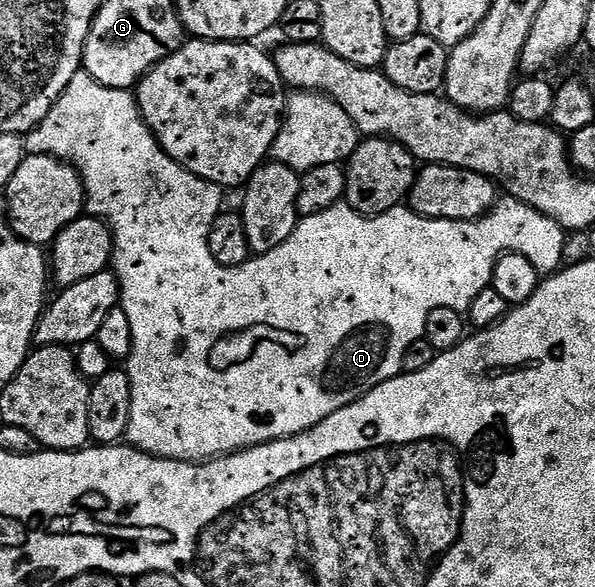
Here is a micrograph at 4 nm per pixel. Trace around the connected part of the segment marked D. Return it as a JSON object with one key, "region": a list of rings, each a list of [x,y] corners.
{"region":[[[83,72],[76,74],[74,80],[70,80],[70,84],[62,92],[60,99],[58,99],[57,102],[53,102],[50,112],[46,116],[46,120],[42,120],[42,124],[38,124],[34,127],[24,138],[24,149],[28,154],[48,154],[52,158],[60,159],[61,162],[69,163],[73,169],[76,170],[76,173],[79,175],[79,181],[83,186],[84,205],[87,213],[91,215],[91,217],[100,218],[103,222],[107,222],[108,228],[112,232],[110,270],[111,273],[116,275],[116,284],[120,287],[120,301],[118,304],[126,312],[126,320],[130,324],[130,332],[132,333],[132,354],[128,357],[126,363],[128,379],[130,380],[130,420],[128,421],[126,438],[137,450],[141,450],[143,454],[153,454],[155,458],[169,458],[170,460],[178,460],[179,462],[207,462],[210,458],[219,458],[226,454],[234,454],[238,450],[246,449],[247,446],[261,446],[267,442],[278,440],[279,438],[289,438],[295,434],[306,432],[310,428],[314,428],[322,420],[326,420],[326,416],[330,416],[334,412],[338,412],[342,407],[349,406],[352,402],[356,402],[363,394],[369,394],[378,384],[382,384],[386,380],[390,380],[401,373],[400,365],[402,364],[402,356],[406,356],[406,348],[410,348],[410,344],[414,344],[414,340],[424,337],[426,316],[430,316],[430,312],[434,312],[434,308],[454,308],[461,312],[467,312],[470,308],[470,304],[474,304],[478,292],[482,292],[487,286],[491,286],[496,262],[499,261],[504,254],[524,256],[526,259],[530,260],[530,264],[544,276],[551,276],[557,273],[562,266],[566,231],[564,231],[557,222],[550,220],[550,216],[546,216],[542,212],[530,208],[530,204],[522,204],[516,198],[509,197],[497,201],[496,205],[493,206],[488,213],[480,218],[470,220],[469,222],[455,222],[454,220],[442,220],[441,218],[423,218],[422,215],[414,214],[407,208],[397,208],[385,214],[365,216],[356,213],[355,210],[351,210],[346,204],[332,206],[326,212],[318,212],[318,216],[300,218],[296,223],[294,232],[290,232],[288,239],[282,244],[278,244],[278,248],[274,248],[270,252],[266,252],[259,256],[249,257],[248,261],[241,264],[241,266],[223,266],[222,264],[218,264],[218,260],[214,260],[214,256],[210,256],[208,233],[212,227],[213,220],[222,210],[222,206],[220,206],[220,194],[222,194],[221,187],[214,186],[211,182],[194,176],[186,168],[182,168],[167,154],[167,152],[165,152],[165,150],[163,150],[163,148],[161,148],[158,144],[158,140],[152,134],[152,129],[147,126],[143,118],[140,117],[140,107],[137,106],[135,97],[133,97],[129,91],[106,88],[102,84],[98,84],[98,80],[94,80],[89,74]]]}

